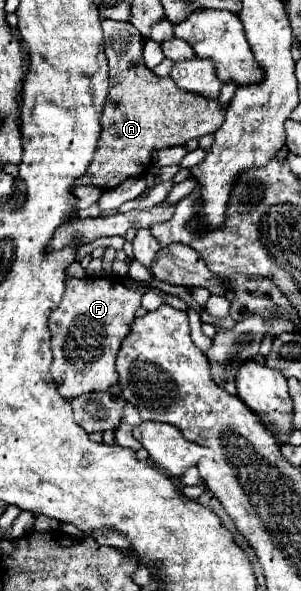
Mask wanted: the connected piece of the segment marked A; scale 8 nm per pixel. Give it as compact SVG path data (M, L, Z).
M103 20L101 24L109 62L109 98L101 116L103 132L95 160L77 184L93 184L111 190L125 180L141 176L151 166L155 152L215 132L225 120L227 104L221 104L219 98L185 92L171 76L161 78L149 70L143 62L143 36L131 22Z

